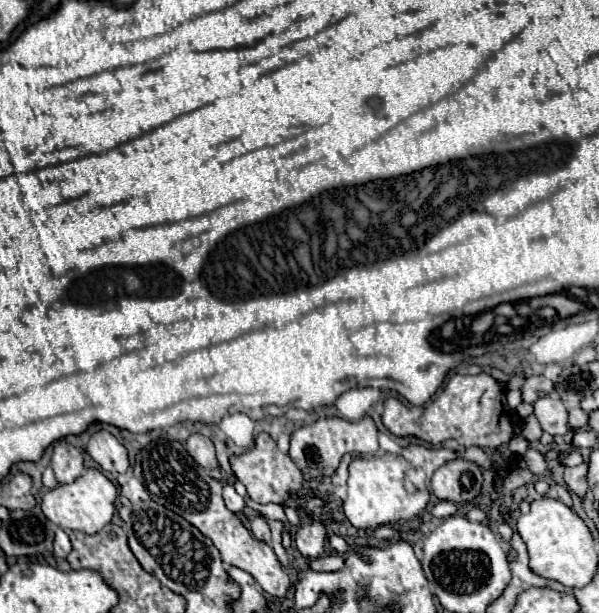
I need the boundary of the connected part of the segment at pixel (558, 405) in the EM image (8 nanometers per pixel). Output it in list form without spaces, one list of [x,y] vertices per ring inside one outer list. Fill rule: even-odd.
[[[556,395],[542,397],[534,403],[534,415],[538,417],[544,431],[550,435],[566,435],[568,433],[568,411]]]

